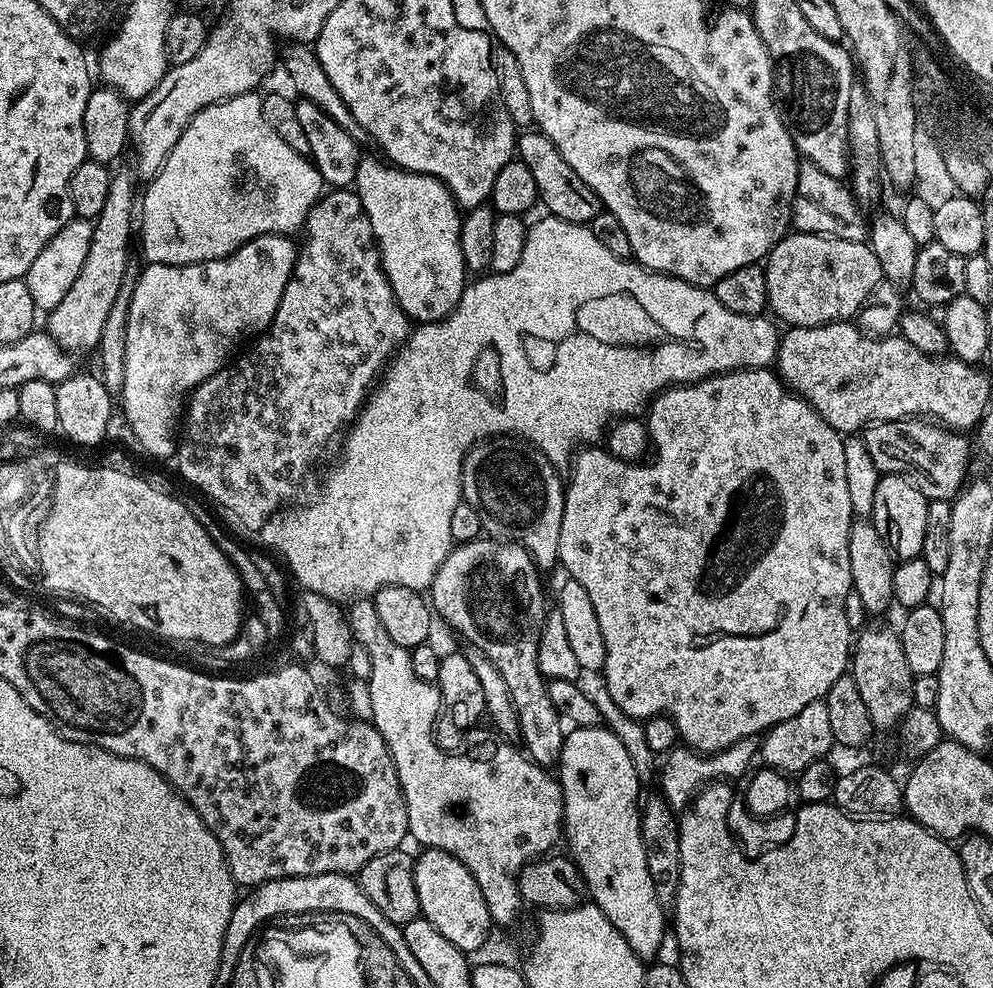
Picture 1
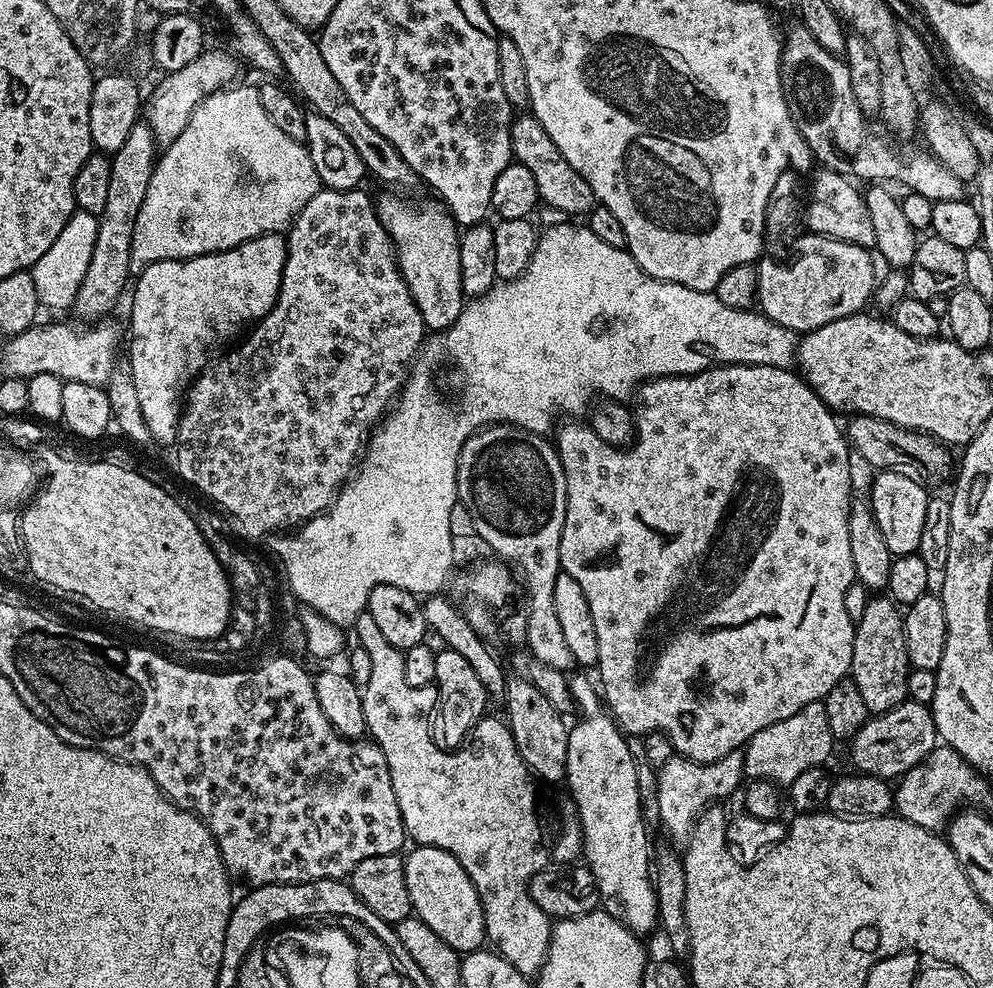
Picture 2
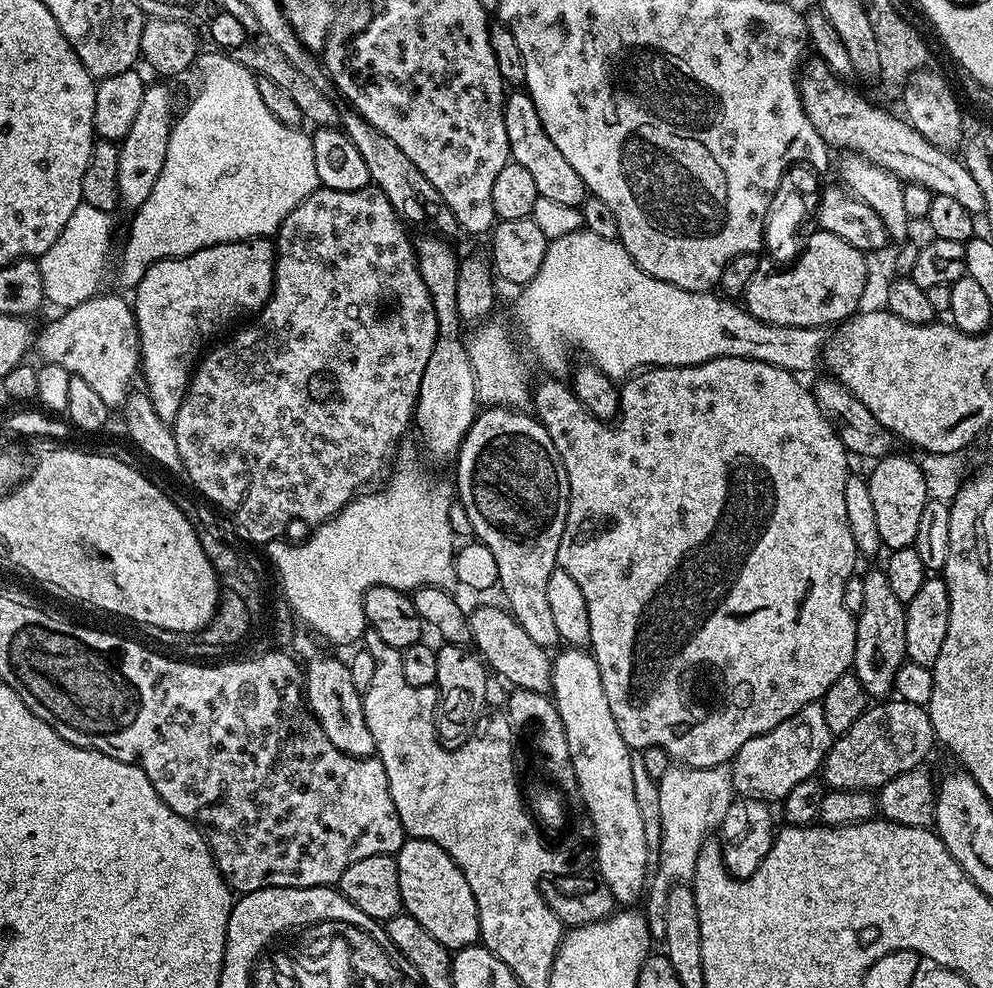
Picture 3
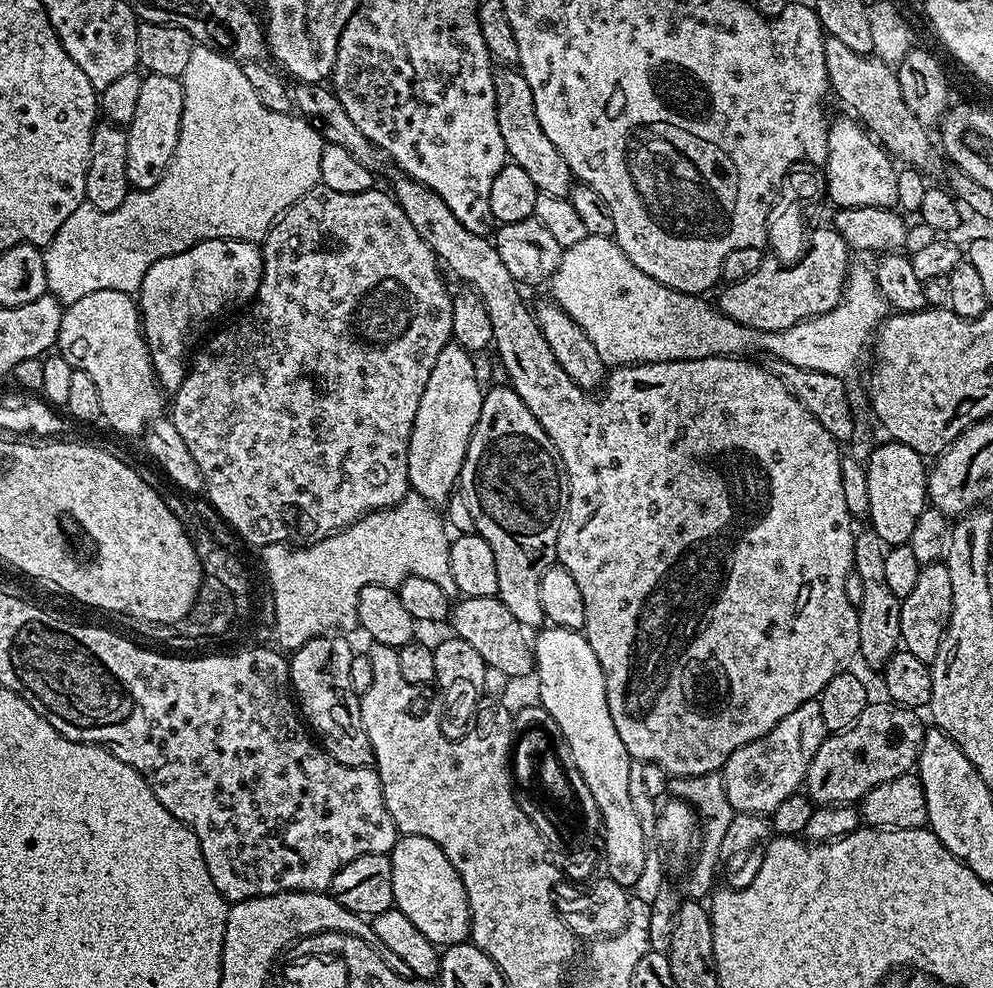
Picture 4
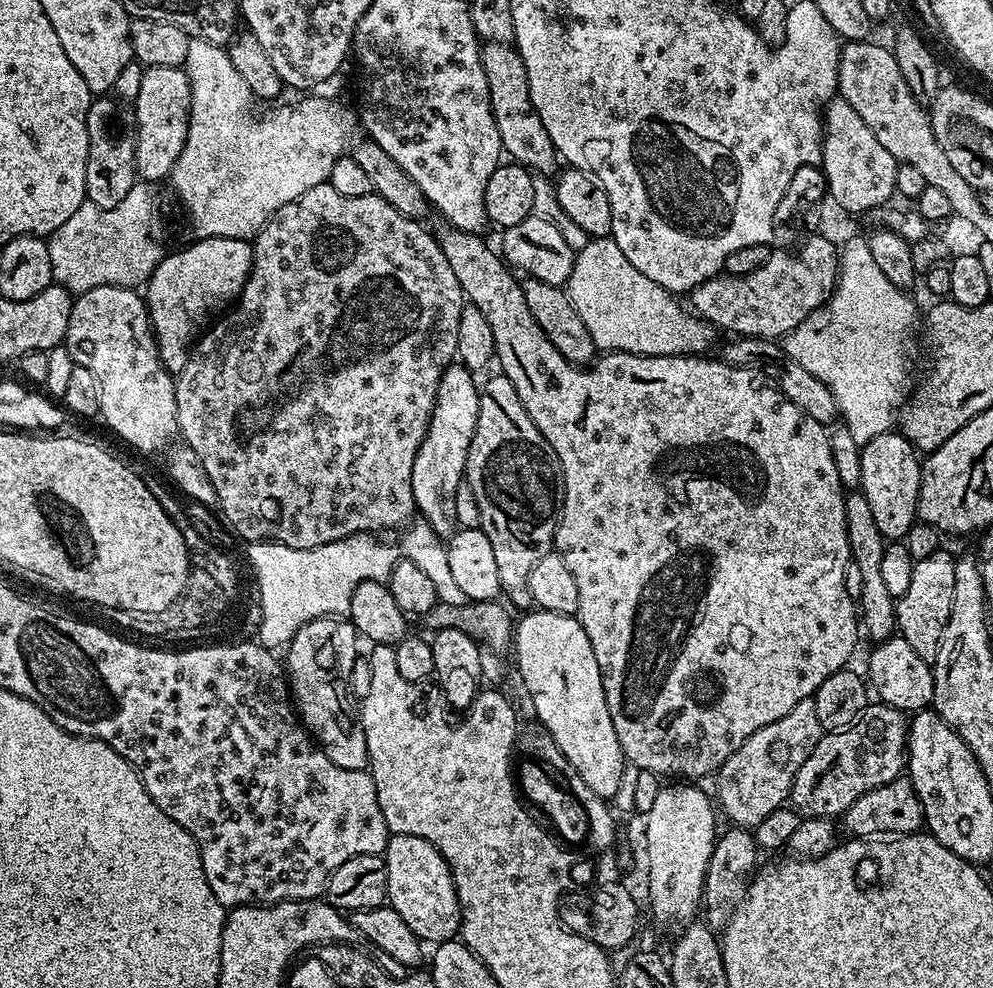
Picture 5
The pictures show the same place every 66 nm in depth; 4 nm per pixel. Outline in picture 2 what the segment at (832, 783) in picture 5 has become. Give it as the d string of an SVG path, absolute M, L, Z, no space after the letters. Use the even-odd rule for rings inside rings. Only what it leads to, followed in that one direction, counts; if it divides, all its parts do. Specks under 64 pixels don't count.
M903 700L889 712L873 715L858 730L858 734L850 741L852 747L852 764L857 773L866 776L880 776L892 782L909 772L926 754L938 747L936 723L929 705L919 704L913 700Z

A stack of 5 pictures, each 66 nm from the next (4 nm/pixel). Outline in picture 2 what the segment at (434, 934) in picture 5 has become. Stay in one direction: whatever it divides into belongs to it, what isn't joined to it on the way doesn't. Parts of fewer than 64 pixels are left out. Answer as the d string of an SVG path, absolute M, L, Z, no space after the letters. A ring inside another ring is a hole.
M429 844L413 849L412 853L404 856L406 890L410 890L413 913L456 952L481 951L486 944L486 922L480 895L474 882L470 882L470 874L466 874L458 858L446 850Z

